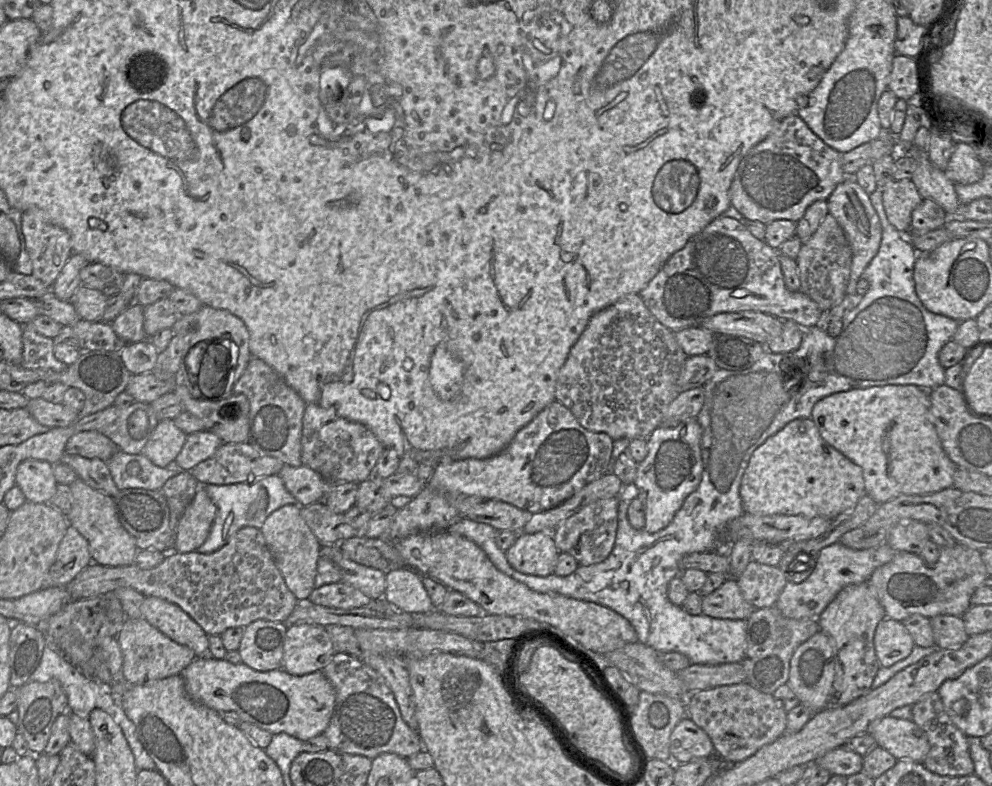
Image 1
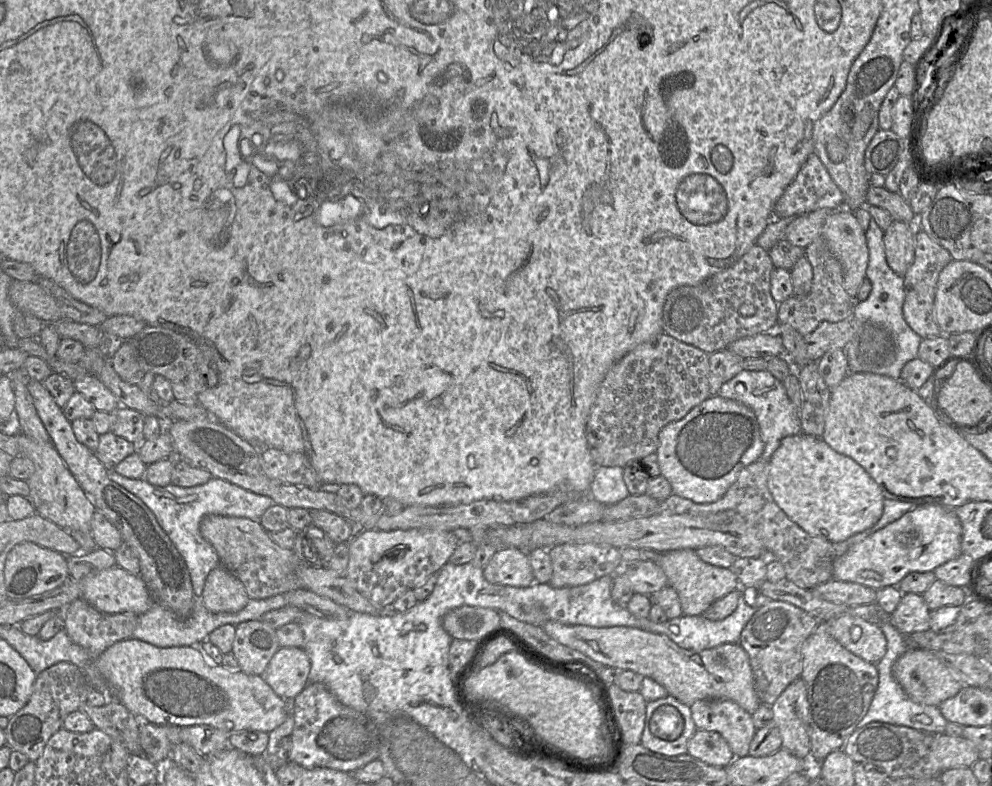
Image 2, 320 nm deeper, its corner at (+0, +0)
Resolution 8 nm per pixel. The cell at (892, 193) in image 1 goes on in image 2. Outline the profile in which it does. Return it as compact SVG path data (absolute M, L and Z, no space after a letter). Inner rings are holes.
M897 220L884 231L886 261L896 274L903 277L914 260L915 233L916 223L908 225Z

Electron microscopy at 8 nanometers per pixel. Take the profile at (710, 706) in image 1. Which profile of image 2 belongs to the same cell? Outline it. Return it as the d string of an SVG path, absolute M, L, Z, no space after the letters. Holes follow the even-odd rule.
M703 699L694 702L690 710L697 729L721 734L735 757L748 755L756 728L752 715L740 705L728 699Z

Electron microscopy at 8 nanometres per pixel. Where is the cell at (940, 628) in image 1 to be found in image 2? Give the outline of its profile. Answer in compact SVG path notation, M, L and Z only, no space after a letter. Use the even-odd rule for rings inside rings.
M903 593L889 622L903 635L930 630L930 609L923 595Z

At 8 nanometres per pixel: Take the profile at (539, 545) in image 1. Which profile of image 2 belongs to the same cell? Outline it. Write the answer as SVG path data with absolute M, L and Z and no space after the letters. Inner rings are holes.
M513 547L500 548L483 568L483 575L491 584L528 587L535 582L528 553Z

